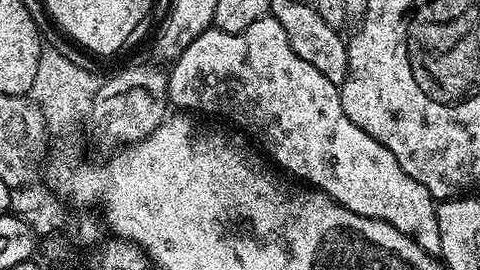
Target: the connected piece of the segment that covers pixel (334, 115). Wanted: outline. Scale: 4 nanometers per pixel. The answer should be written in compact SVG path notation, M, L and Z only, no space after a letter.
M272 16L259 17L250 23L244 33L227 33L213 27L198 35L198 39L194 39L194 43L190 43L190 47L186 47L186 51L182 51L182 55L171 62L168 100L175 108L177 105L180 111L201 109L204 113L221 113L229 117L234 124L241 125L264 144L263 152L269 158L272 156L271 160L285 174L293 178L301 177L296 179L319 189L342 207L354 211L354 215L378 219L390 223L390 227L398 227L398 231L414 239L414 243L418 243L418 247L427 253L439 254L437 202L430 191L426 191L418 179L410 179L410 175L398 167L398 159L394 159L394 155L390 155L382 143L370 139L362 127L354 127L354 123L346 119L339 88L330 83L322 71L310 67L306 59L298 59L298 55L294 55L294 47L290 47L290 39L286 39L282 23Z

